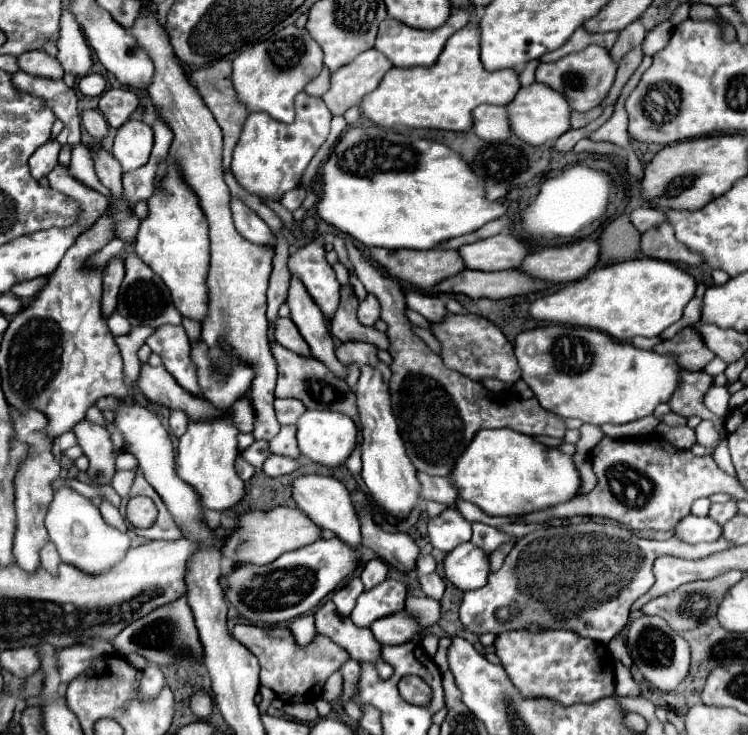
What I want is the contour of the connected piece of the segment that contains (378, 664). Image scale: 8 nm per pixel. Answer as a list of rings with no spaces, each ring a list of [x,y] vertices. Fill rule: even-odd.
[[[325,601],[315,611],[315,627],[317,633],[327,635],[333,643],[343,647],[351,659],[359,663],[371,663],[381,679],[389,679],[393,675],[393,667],[381,659],[381,645],[369,633],[369,629],[355,627],[349,617],[341,617],[335,611],[333,601]]]

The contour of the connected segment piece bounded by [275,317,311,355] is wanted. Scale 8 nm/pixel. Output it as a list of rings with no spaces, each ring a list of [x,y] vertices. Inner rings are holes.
[[[285,317],[275,319],[275,341],[281,343],[283,347],[287,347],[293,353],[311,355],[307,343],[299,335],[299,331],[297,331],[297,327],[295,327],[295,323],[291,319],[285,319]]]

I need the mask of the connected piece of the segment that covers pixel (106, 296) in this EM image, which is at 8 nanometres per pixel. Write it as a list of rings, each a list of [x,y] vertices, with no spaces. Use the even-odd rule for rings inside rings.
[[[119,257],[111,259],[103,271],[103,301],[101,301],[103,317],[109,317],[115,311],[117,293],[119,293],[123,277],[125,277],[125,267],[119,261]]]

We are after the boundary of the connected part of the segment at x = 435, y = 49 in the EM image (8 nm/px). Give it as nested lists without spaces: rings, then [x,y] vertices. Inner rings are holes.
[[[465,7],[453,9],[453,13],[451,13],[449,19],[445,21],[445,25],[441,25],[441,27],[437,27],[437,29],[413,29],[413,27],[401,23],[401,21],[397,21],[397,19],[387,17],[385,21],[381,21],[381,29],[379,29],[379,33],[377,33],[375,49],[379,49],[381,53],[385,53],[395,67],[415,67],[415,65],[425,65],[425,67],[429,67],[429,65],[433,65],[433,63],[437,61],[437,57],[439,57],[439,53],[443,51],[447,39],[449,39],[453,33],[457,33],[459,29],[467,27],[469,21],[471,21],[471,11],[465,9]]]

